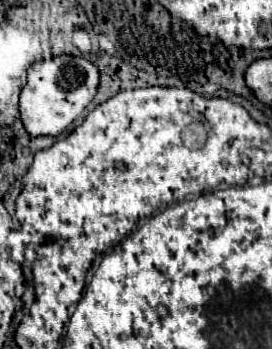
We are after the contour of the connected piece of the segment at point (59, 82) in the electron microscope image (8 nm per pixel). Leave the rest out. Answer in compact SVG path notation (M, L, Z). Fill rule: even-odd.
M57 56L37 62L29 68L27 86L21 92L21 120L31 136L59 136L75 122L87 104L95 98L99 86L99 68L81 56Z

